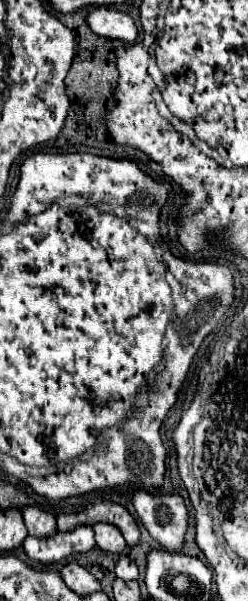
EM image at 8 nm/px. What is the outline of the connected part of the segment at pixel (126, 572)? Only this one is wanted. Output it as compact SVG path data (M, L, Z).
M122 557L122 559L116 563L116 575L118 575L120 579L124 579L124 581L128 581L128 579L138 579L138 567L136 567L136 563L134 563L132 559Z

